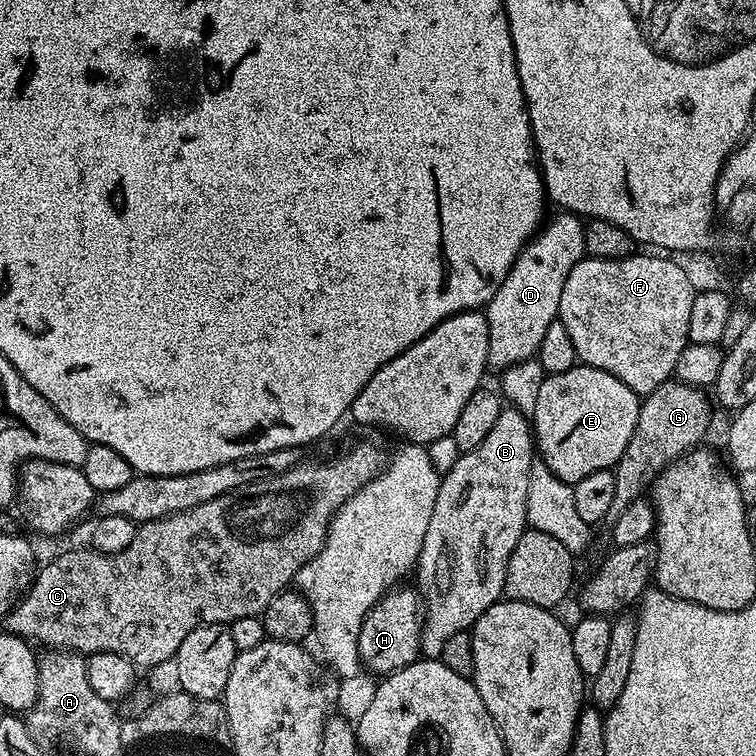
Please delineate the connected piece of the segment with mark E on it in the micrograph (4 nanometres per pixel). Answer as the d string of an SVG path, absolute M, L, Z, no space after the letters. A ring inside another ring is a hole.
M575 366L565 373L545 375L542 387L538 390L538 402L530 414L539 459L558 478L571 485L586 478L586 474L594 474L594 470L615 469L638 426L640 401L641 397L630 390L626 382L614 378L614 374L606 374L606 370Z

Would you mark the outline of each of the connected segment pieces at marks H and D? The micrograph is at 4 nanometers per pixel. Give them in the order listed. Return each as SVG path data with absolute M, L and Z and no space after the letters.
M396 586L393 587L391 590L387 591L384 593L383 598L378 601L373 608L369 610L369 612L366 614L366 618L362 622L362 630L358 634L358 654L360 655L360 662L361 665L365 669L368 668L372 672L377 672L377 677L383 678L391 674L392 672L397 672L398 670L402 670L406 666L410 666L411 664L414 663L415 660L421 659L422 653L420 651L420 631L422 630L422 626L424 625L421 612L422 612L422 597L417 591L415 587L409 586L409 588L400 588L404 586Z
M575 213L558 214L552 220L550 218L541 227L540 233L524 245L514 266L499 284L494 298L485 305L484 313L490 328L488 365L495 371L501 372L537 355L550 324L559 317L565 280L570 270L587 255L583 219Z

